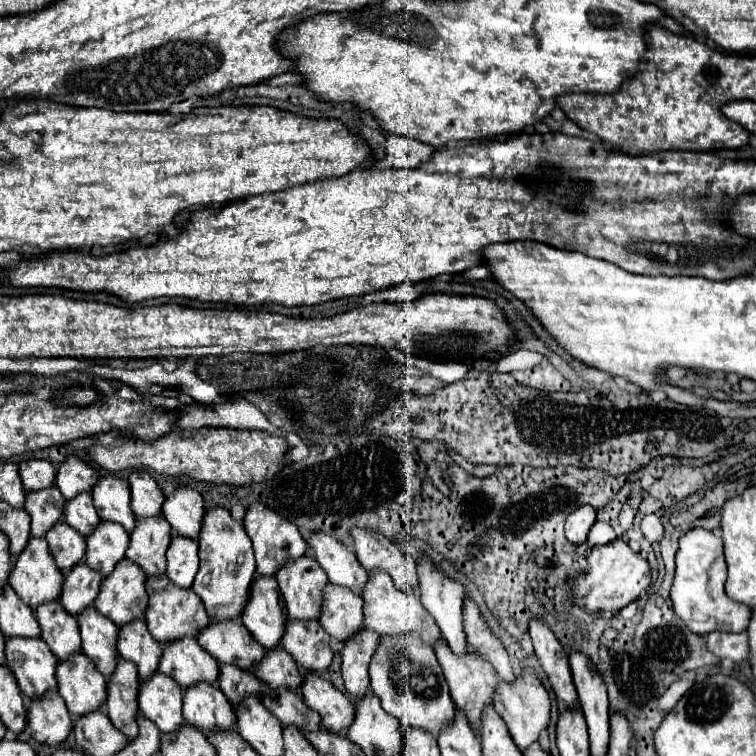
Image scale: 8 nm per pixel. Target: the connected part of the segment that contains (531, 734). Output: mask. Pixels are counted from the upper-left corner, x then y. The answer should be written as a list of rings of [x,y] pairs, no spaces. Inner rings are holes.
[[[523,670],[519,676],[515,676],[513,686],[509,682],[499,682],[497,684],[497,702],[493,702],[495,710],[499,716],[505,720],[511,738],[519,746],[519,750],[529,748],[533,742],[537,742],[539,734],[547,728],[549,724],[549,696],[547,690],[543,688],[541,680],[533,670]]]

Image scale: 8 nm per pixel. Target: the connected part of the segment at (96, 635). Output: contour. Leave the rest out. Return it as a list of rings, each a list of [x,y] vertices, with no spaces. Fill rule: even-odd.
[[[89,608],[77,616],[81,630],[81,650],[87,654],[97,670],[109,678],[117,664],[117,626],[109,622],[103,614],[97,614],[97,608]]]

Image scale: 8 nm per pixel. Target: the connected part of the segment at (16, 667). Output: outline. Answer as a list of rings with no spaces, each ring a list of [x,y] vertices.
[[[5,638],[5,664],[17,678],[17,684],[25,696],[43,696],[47,690],[57,690],[55,680],[55,668],[57,658],[53,652],[49,652],[49,646],[43,638]]]

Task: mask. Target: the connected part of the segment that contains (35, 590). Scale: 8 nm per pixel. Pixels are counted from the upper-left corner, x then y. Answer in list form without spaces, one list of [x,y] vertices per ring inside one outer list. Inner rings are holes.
[[[31,538],[31,542],[25,544],[25,550],[15,560],[9,584],[25,604],[37,608],[39,604],[61,596],[61,582],[63,574],[49,554],[45,538]]]

